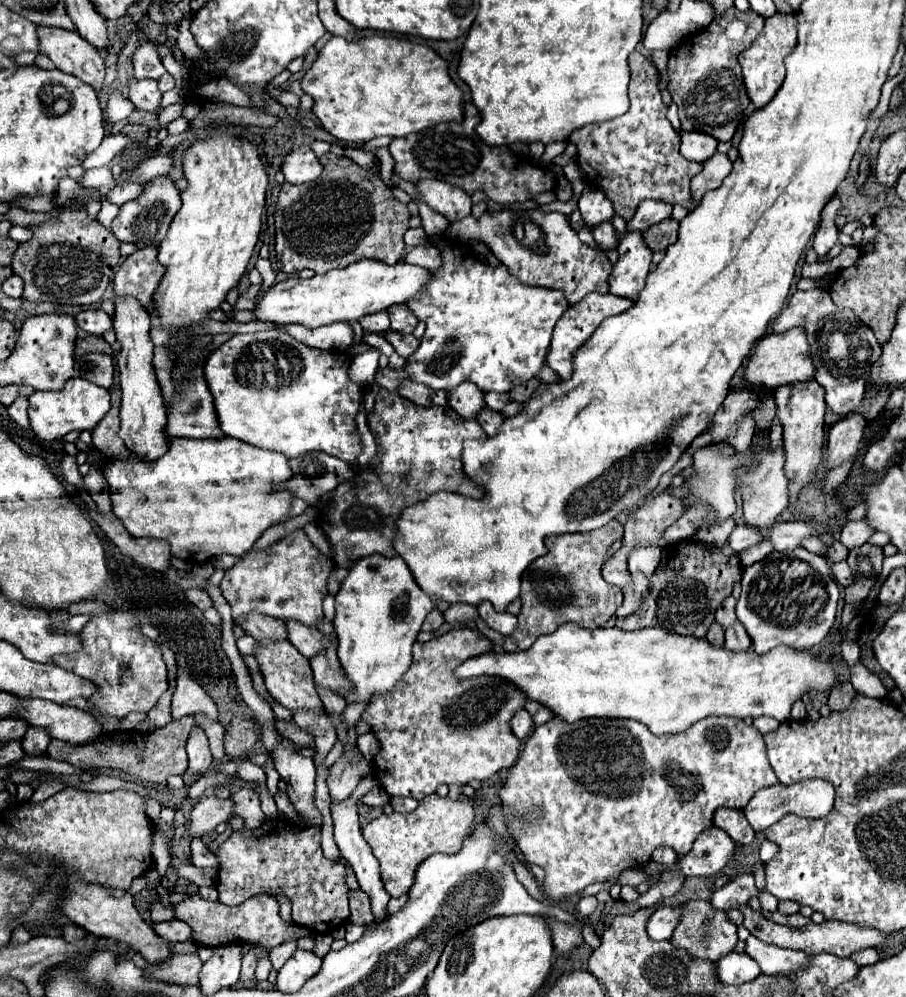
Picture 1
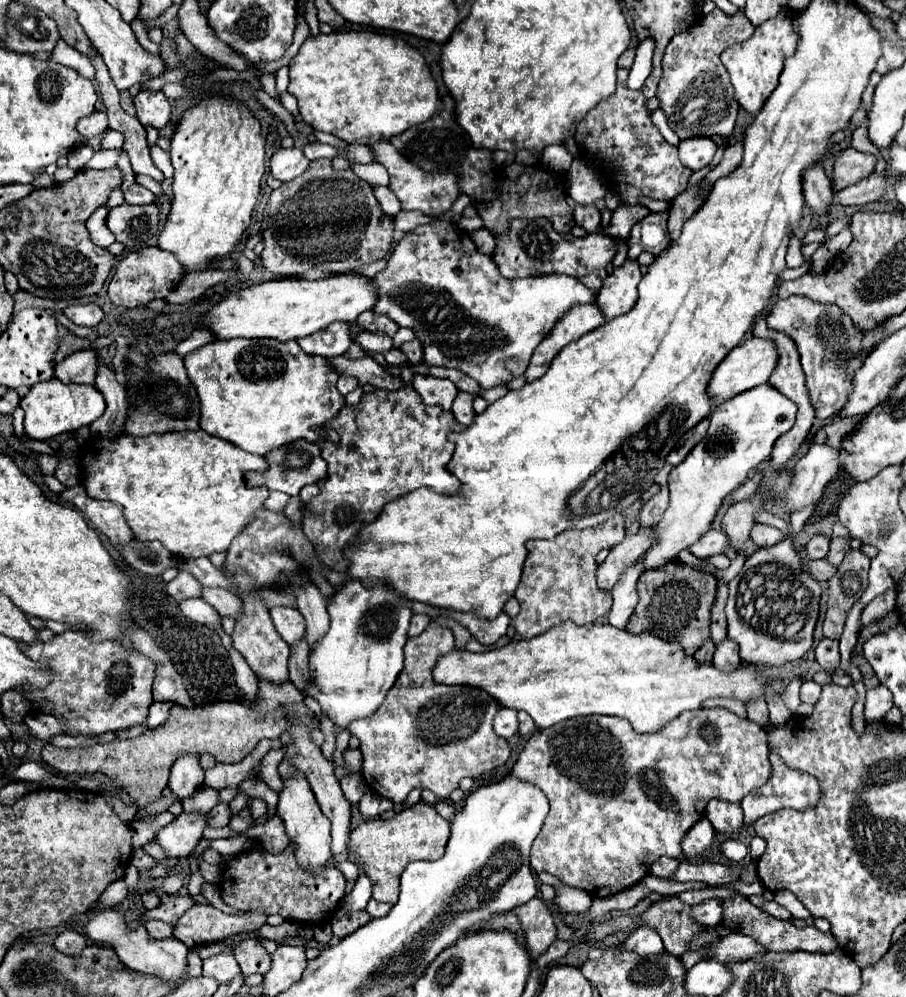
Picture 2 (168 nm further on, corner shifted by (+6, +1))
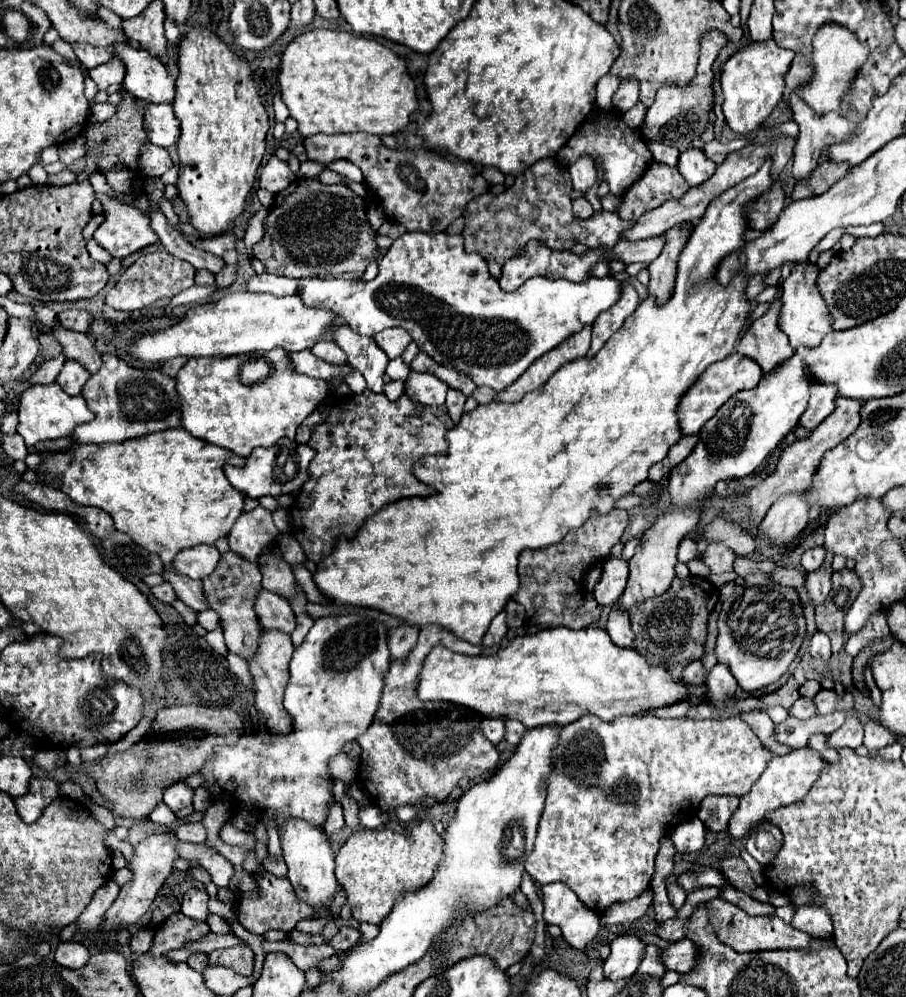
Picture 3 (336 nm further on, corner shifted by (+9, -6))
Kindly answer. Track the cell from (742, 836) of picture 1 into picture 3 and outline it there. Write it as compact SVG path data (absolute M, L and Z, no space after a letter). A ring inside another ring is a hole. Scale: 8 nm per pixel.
M708 795L698 809L700 821L706 825L706 829L718 833L726 831L726 823L730 815L738 809L738 797L718 797L718 795Z

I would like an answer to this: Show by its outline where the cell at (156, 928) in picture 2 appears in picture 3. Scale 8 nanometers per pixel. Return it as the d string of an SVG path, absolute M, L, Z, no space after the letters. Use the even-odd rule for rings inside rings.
M150 929L136 931L132 935L132 939L130 939L132 953L146 953L150 949L150 945L152 945L152 939L154 939L154 931L150 931Z

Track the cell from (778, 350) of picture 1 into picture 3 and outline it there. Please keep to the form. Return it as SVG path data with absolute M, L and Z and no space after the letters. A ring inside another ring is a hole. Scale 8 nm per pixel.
M738 353L728 355L722 361L712 363L698 381L694 381L694 385L684 393L684 397L680 399L678 405L678 425L680 425L680 433L682 435L696 435L704 423L708 419L712 419L712 415L716 413L716 409L720 409L734 393L742 391L742 389L752 389L758 385L762 377L762 369L758 367L758 363L754 363L748 357L742 357Z

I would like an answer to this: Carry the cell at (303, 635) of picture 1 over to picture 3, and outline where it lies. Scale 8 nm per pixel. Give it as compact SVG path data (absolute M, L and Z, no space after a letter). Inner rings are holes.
M260 589L256 595L254 611L264 629L270 629L270 631L278 629L284 633L292 633L296 627L296 617L292 613L290 603L282 599L278 593Z

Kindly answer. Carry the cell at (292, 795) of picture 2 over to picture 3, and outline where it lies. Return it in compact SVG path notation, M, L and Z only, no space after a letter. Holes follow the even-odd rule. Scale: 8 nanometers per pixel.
M290 819L290 823L286 823L286 831L280 837L280 843L284 861L288 865L288 879L296 891L298 901L304 901L314 909L312 919L326 917L338 891L338 881L334 877L334 853L326 833L318 827L310 827L310 823L302 823L300 819Z

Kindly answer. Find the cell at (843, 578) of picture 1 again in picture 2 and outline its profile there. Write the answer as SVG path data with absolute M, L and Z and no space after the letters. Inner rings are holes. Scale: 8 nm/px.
M825 558L823 560L809 560L805 568L809 568L809 574L819 582L827 582L837 574L837 568Z

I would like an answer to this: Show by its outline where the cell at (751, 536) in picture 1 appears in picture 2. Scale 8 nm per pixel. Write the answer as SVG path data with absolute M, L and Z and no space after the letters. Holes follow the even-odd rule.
M711 530L709 534L701 536L701 540L691 544L689 550L697 558L707 558L707 556L715 556L715 554L725 554L725 556L735 554L735 550L729 544L729 538L723 532L717 532L717 530Z

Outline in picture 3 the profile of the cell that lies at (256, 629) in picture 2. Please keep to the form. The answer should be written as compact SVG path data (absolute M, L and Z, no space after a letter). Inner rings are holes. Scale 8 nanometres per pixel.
M226 551L218 567L212 571L212 575L202 579L202 589L208 605L220 615L220 627L226 639L226 647L228 651L240 655L242 659L250 659L250 655L254 655L254 649L258 647L260 623L254 613L254 599L260 589L260 579L262 577L260 577L258 563L246 561L234 551Z

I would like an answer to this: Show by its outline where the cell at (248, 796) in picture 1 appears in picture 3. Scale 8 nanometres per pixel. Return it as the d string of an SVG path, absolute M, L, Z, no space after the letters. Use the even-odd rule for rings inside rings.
M182 823L178 829L174 829L174 835L180 841L188 843L204 843L206 839L206 829L202 823Z

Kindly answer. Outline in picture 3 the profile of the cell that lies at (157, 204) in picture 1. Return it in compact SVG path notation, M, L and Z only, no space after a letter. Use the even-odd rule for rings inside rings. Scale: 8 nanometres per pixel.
M102 193L95 195L104 205L106 213L104 223L94 233L94 239L116 259L124 259L158 241L156 231L150 227L150 217L144 211Z

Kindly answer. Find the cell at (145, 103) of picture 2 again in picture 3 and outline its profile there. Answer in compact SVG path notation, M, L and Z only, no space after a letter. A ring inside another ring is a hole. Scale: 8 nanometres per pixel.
M148 105L144 115L144 127L150 143L158 147L172 147L180 137L180 123L174 117L172 105Z

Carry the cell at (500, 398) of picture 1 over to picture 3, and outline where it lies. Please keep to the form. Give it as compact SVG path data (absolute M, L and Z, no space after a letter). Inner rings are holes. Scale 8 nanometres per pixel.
M398 357L398 359L392 359L390 363L388 363L388 367L386 367L386 375L390 377L390 379L406 379L406 375L410 373L410 367L402 361L402 357Z

